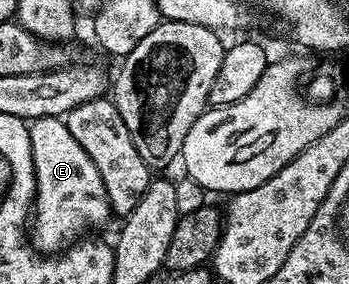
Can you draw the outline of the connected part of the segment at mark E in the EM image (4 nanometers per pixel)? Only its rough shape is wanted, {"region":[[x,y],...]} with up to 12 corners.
{"region":[[60,117],[29,125],[27,237],[57,255],[111,217],[95,163]]}

